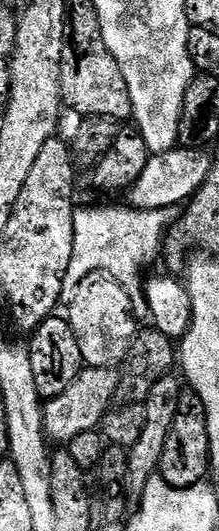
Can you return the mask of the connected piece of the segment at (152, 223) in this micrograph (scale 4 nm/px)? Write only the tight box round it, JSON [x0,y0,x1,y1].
[65,205,184,294]

